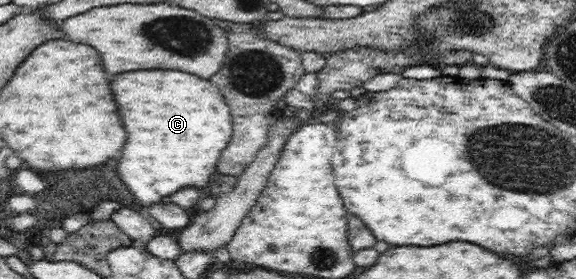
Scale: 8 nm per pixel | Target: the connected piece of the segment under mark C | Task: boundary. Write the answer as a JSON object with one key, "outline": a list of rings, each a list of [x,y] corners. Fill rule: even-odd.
{"outline":[[[175,70],[121,72],[111,80],[111,88],[117,100],[121,120],[129,134],[123,156],[117,164],[117,172],[144,208],[157,204],[164,196],[172,195],[183,186],[205,186],[215,174],[219,156],[227,148],[233,134],[231,112],[221,92],[209,80],[201,80],[199,76],[193,76],[189,72]]]}

